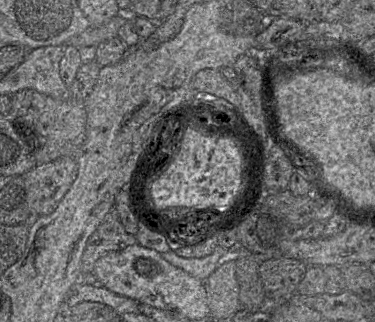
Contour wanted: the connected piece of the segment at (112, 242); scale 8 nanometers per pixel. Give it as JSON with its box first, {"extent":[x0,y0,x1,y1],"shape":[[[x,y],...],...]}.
{"extent":[81,208,136,273],"shape":[[[113,208],[88,238],[81,259],[81,272],[92,273],[96,261],[103,255],[136,243],[135,235],[125,231]]]}

